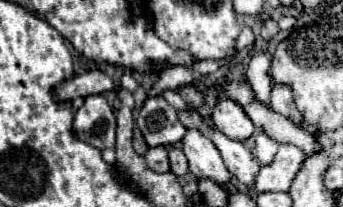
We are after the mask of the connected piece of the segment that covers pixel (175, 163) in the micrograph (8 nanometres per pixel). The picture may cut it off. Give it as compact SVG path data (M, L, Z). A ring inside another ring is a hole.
M171 146L169 148L169 162L171 162L171 172L177 176L187 174L189 166L187 166L187 158L183 154L183 150L179 146Z

